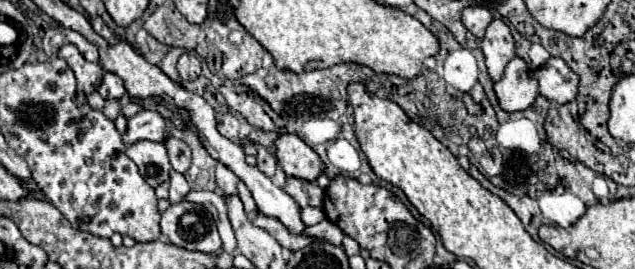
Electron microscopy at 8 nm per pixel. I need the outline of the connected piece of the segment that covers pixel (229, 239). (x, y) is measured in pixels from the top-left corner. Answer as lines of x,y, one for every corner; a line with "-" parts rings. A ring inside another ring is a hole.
190,190
184,200
188,202
194,202
194,204
202,204
206,206
206,210
212,212
214,220
216,220
216,226
218,226
218,232
220,232
220,238
224,242
224,250
226,252
232,252
236,248
236,238
234,238
234,230
230,226
230,220
228,220
228,214
226,214
226,202
224,198
218,194
218,192
208,192
208,190

